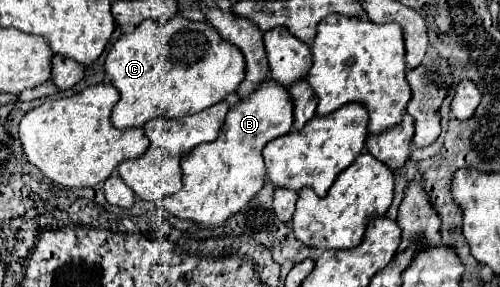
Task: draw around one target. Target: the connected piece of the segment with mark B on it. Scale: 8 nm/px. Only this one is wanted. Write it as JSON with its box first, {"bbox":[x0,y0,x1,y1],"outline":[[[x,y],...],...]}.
{"bbox":[163,80,293,228],"outline":[[[265,80],[259,84],[259,88],[255,92],[251,92],[247,98],[241,98],[229,112],[225,118],[225,124],[219,132],[219,138],[215,142],[205,142],[195,146],[187,156],[183,156],[181,160],[181,170],[183,170],[183,188],[175,194],[167,194],[163,198],[165,208],[179,218],[187,218],[193,220],[205,228],[215,228],[219,224],[223,224],[229,216],[237,214],[243,206],[249,204],[249,200],[263,188],[265,182],[265,164],[263,164],[263,156],[261,150],[267,142],[285,136],[293,126],[293,104],[291,104],[291,96],[287,92],[285,86],[273,82],[273,80]]]}

